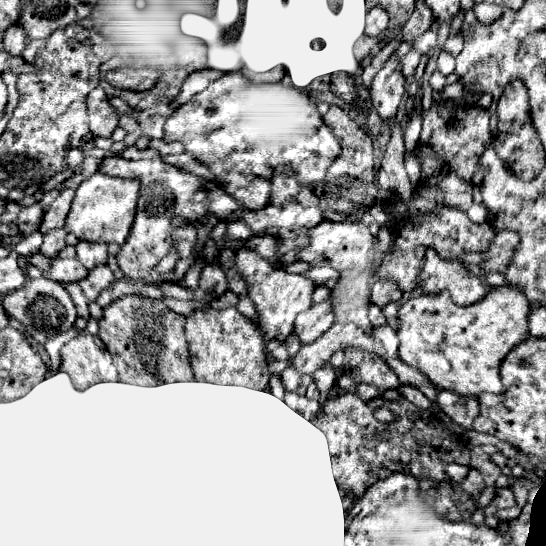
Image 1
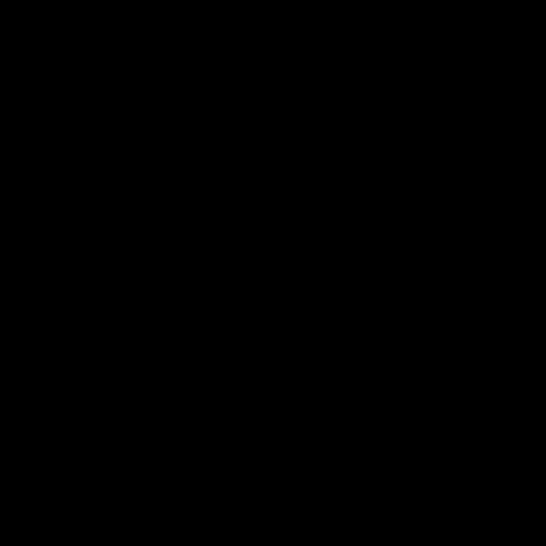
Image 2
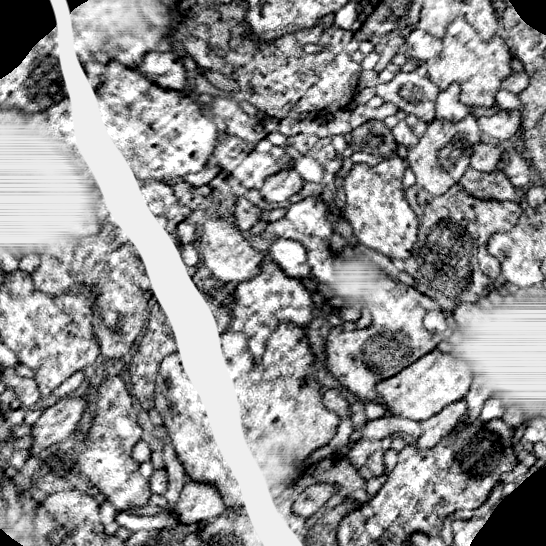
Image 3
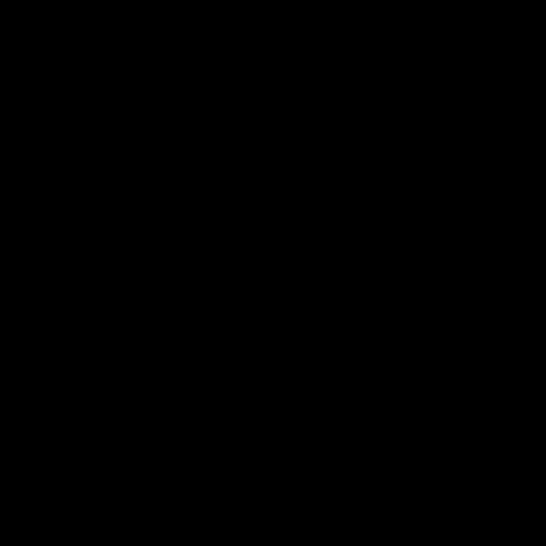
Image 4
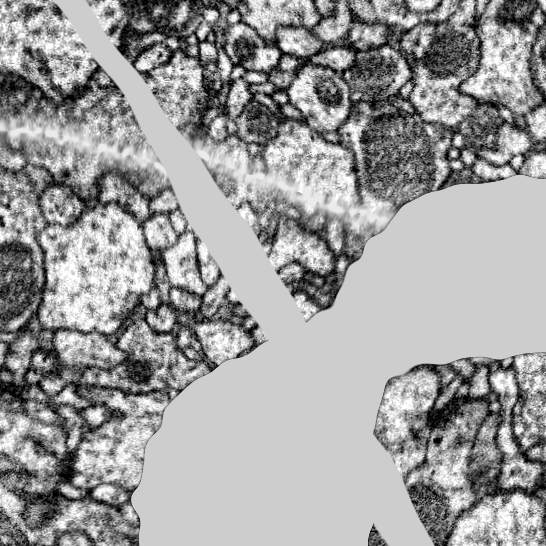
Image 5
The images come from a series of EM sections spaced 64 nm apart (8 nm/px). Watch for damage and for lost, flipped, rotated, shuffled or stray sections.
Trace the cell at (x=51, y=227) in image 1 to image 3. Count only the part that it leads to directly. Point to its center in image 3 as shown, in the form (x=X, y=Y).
(x=433, y=429)

